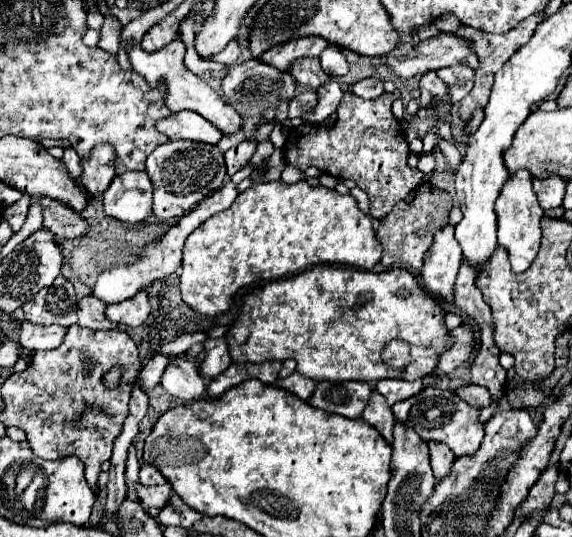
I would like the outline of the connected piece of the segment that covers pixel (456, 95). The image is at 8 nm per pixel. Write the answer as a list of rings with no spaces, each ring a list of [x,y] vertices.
[[[452,65],[446,69],[440,69],[436,73],[448,87],[448,95],[450,95],[450,105],[456,105],[460,99],[464,99],[474,83],[474,69],[466,67],[466,65]]]

